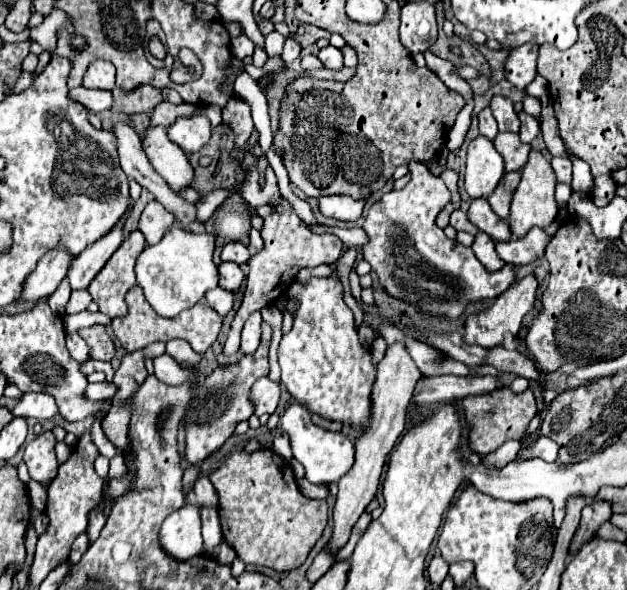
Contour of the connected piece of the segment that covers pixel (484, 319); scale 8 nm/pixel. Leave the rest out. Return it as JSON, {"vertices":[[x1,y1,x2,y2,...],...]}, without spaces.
{"vertices":[[527,275,523,279,519,279,517,283,513,283,513,287,509,287,509,291,501,293,491,307,487,307,487,311,469,315,465,321,465,343,471,345,481,345,485,349,493,349,497,345,503,343,505,333,517,335,517,331,521,329,521,321,523,317,531,311,533,303,535,303,535,291,537,291,537,279,535,275]]}

